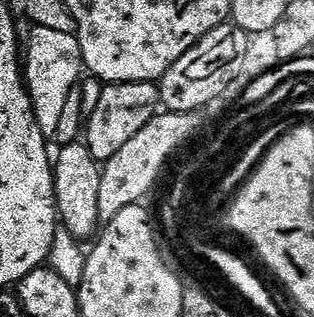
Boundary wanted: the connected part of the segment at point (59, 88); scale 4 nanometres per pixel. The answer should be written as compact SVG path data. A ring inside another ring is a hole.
M33 26L30 31L23 76L40 132L47 138L53 138L57 132L57 125L63 118L63 109L71 102L71 92L73 90L74 93L82 77L81 70L85 68L84 52L75 35L39 26Z

